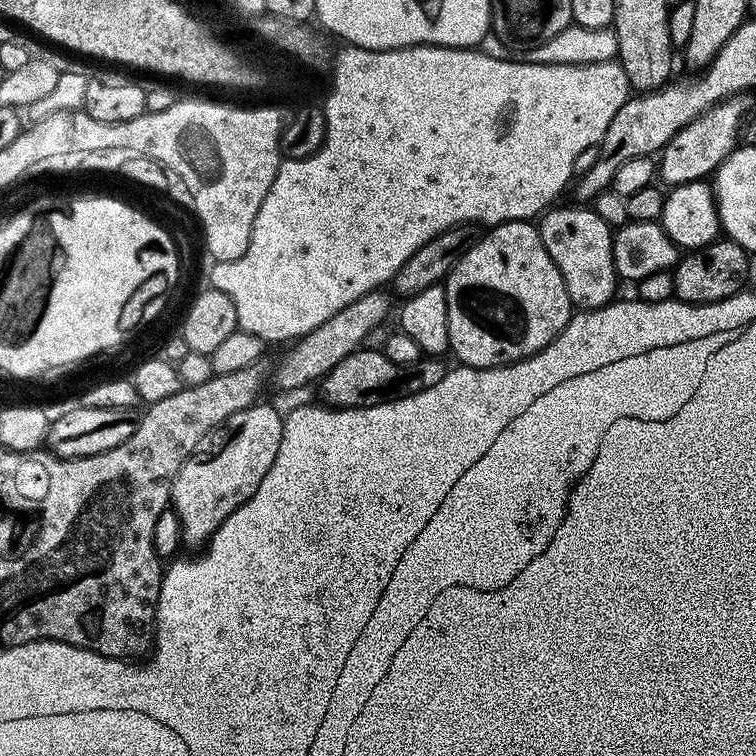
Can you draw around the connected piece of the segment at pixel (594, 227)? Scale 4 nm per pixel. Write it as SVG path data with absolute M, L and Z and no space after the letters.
M549 207L539 217L538 227L542 246L546 246L550 258L554 258L554 266L558 266L558 274L562 274L562 282L566 282L566 294L570 294L573 305L580 310L601 308L612 303L618 296L612 249L613 225L602 222L591 207L560 207Z

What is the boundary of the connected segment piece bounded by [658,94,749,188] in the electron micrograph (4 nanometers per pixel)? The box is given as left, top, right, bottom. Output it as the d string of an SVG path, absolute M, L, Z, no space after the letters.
M747 95L729 96L701 114L678 132L661 149L658 158L658 176L667 187L688 184L713 175L726 157L739 145L738 132L742 130L748 112Z

